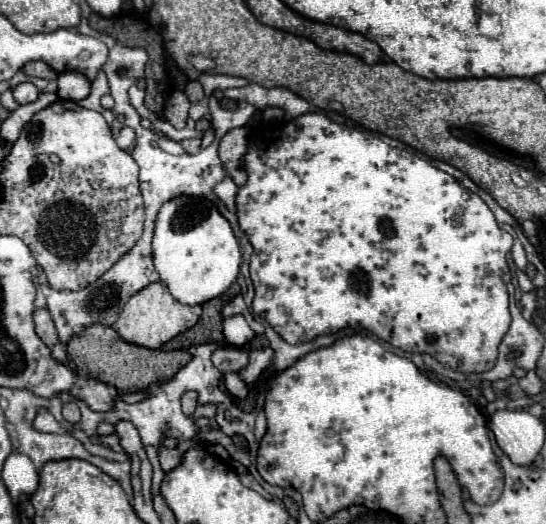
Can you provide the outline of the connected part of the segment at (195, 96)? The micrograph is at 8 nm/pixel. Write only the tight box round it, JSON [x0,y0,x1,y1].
[186,82,204,104]

